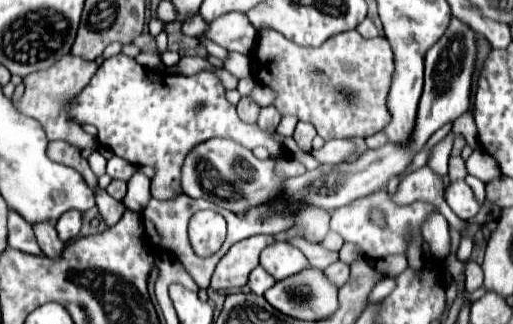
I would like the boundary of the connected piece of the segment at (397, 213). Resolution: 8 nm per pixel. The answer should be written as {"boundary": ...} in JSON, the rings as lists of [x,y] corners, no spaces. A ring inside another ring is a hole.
{"boundary":[[[378,191],[335,209],[331,215],[331,229],[337,231],[346,242],[352,241],[361,247],[361,251],[365,253],[367,259],[383,259],[385,255],[405,253],[405,249],[407,249],[405,233],[407,231],[419,233],[423,219],[431,211],[435,211],[431,207],[431,203],[411,203],[407,206],[397,206],[387,197],[387,191]]]}

